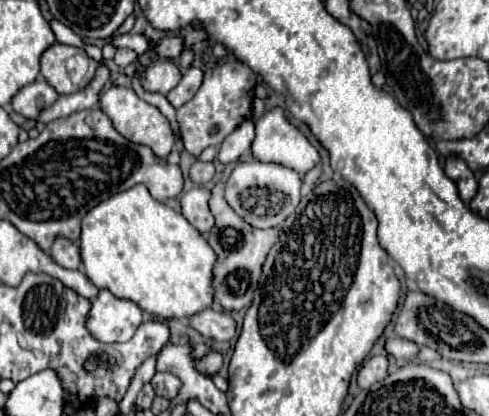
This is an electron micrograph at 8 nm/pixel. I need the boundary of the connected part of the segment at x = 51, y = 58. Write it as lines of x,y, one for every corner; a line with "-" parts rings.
53,43
53,45
47,47
47,51
43,51
43,55
41,55
41,75
43,75
61,95
81,91
83,87
89,85
89,81
91,81
93,75
95,75
97,61
89,59
89,69
87,69
87,73
83,75
83,79
81,79
79,83
73,83
73,81
71,81
71,75
69,75
69,71
67,71
67,59
73,57
75,53
79,53
79,51
81,51
79,47
69,47
69,45
63,45
63,43

